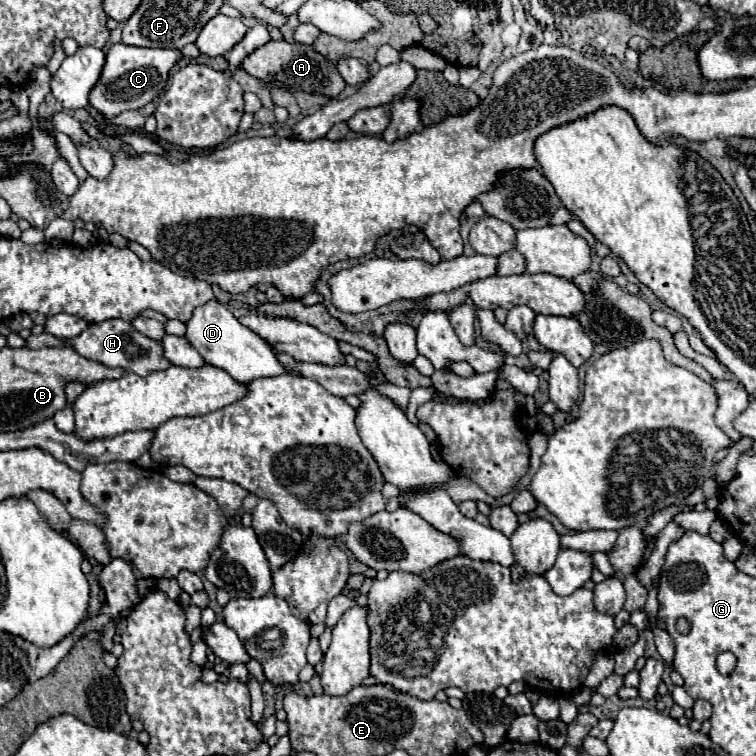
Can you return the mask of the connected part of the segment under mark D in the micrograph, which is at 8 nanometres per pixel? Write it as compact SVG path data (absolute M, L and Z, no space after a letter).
M216 300L194 308L194 316L186 322L186 338L206 358L206 362L226 370L236 382L250 382L254 378L264 378L264 376L292 374L290 370L284 368L284 364L280 364L276 352L270 348L268 342L264 342L252 330L244 328L234 318L234 314Z

